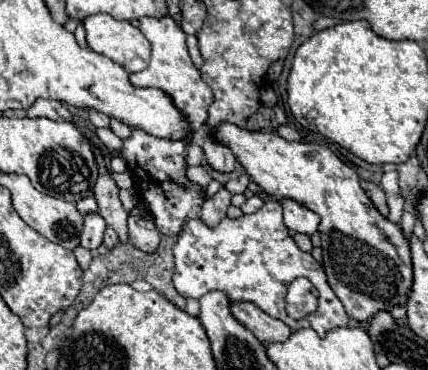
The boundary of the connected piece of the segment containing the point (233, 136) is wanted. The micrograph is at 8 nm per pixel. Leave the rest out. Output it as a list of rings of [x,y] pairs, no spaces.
[[[218,123],[210,129],[212,137],[232,149],[236,161],[246,169],[260,189],[276,199],[294,199],[306,209],[318,213],[322,217],[320,231],[324,231],[322,251],[324,251],[324,271],[328,275],[328,283],[336,297],[342,301],[346,313],[356,321],[368,321],[378,311],[390,311],[394,305],[404,305],[408,299],[408,291],[412,287],[412,261],[410,261],[410,245],[402,235],[400,225],[390,223],[386,217],[378,213],[372,205],[364,189],[360,187],[360,177],[352,167],[342,163],[328,147],[318,143],[296,143],[286,141],[276,133],[268,131],[248,131],[234,123]]]

